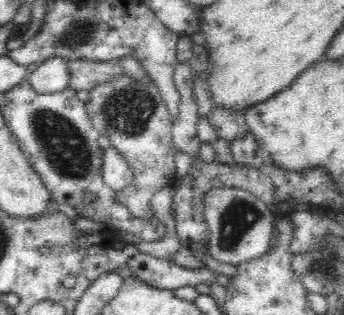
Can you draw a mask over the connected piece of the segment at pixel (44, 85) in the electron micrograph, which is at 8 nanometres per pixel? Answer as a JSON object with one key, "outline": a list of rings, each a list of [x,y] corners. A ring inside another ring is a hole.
{"outline":[[[50,57],[38,63],[37,68],[28,73],[26,79],[36,93],[47,94],[66,91],[70,77],[68,60],[62,57]]]}

